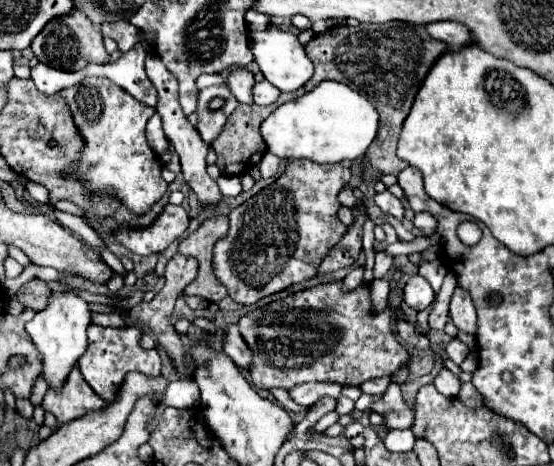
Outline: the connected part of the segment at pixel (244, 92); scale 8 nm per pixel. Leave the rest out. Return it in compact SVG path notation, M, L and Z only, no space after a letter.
M231 68L229 76L227 76L227 84L229 84L231 92L237 96L239 102L243 102L243 104L251 104L253 102L251 90L253 90L255 78L253 78L253 74L249 70L245 70L245 68Z

